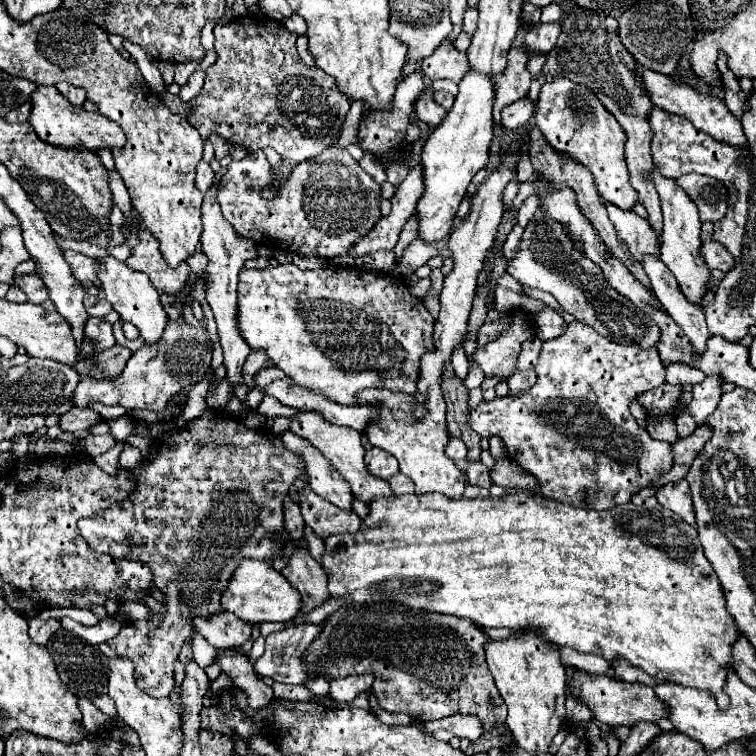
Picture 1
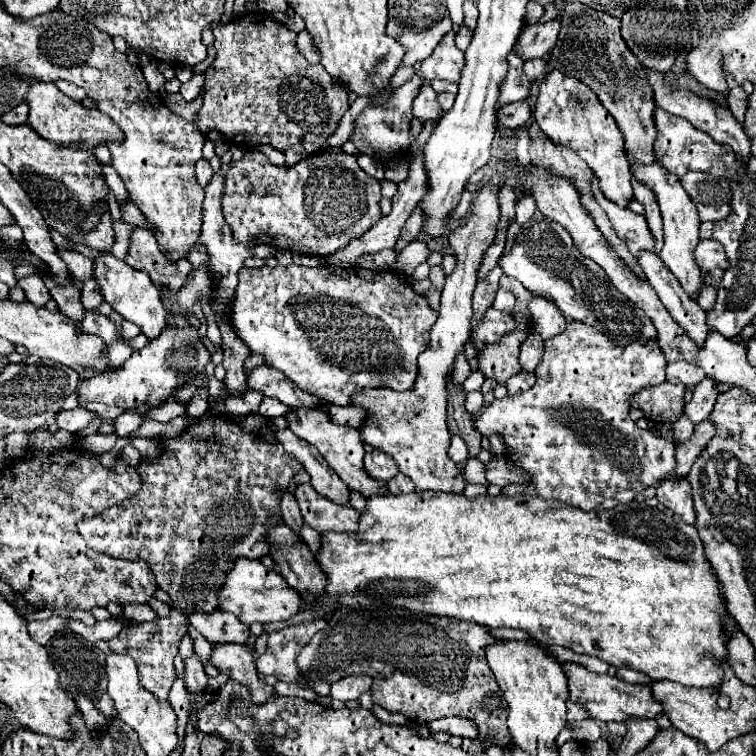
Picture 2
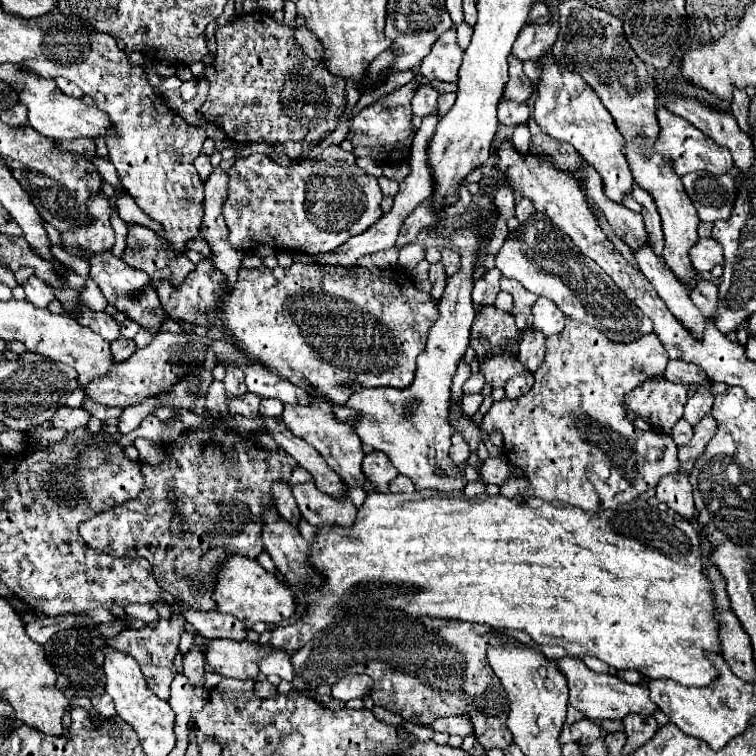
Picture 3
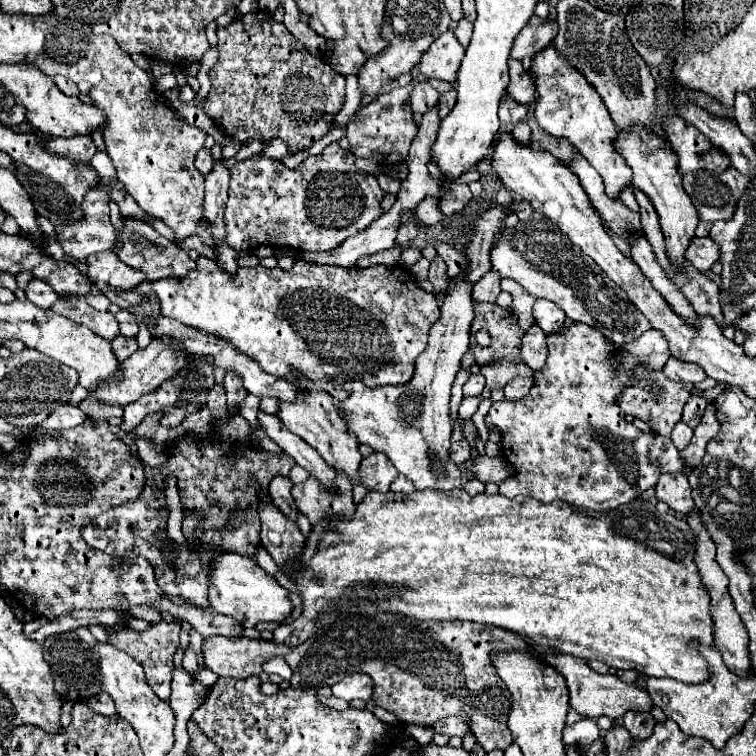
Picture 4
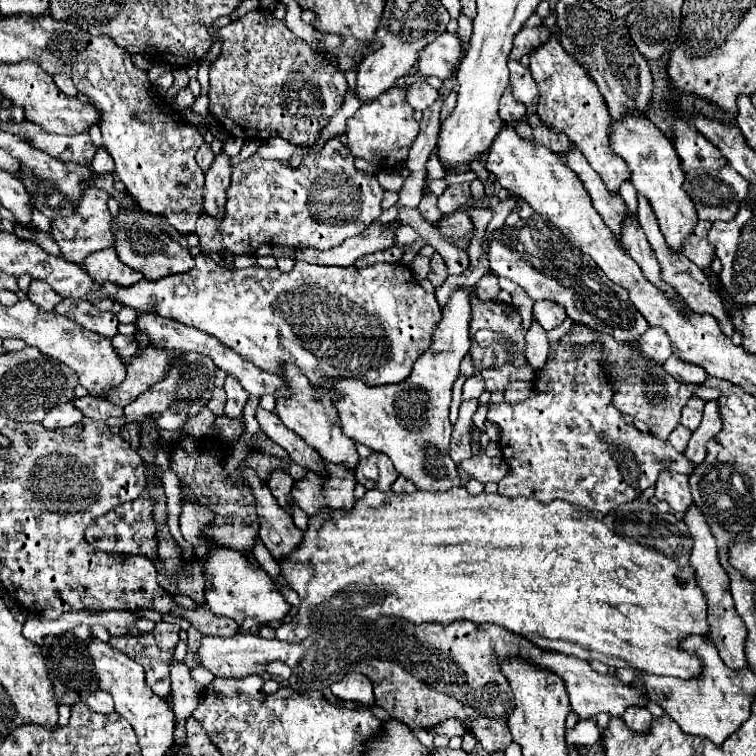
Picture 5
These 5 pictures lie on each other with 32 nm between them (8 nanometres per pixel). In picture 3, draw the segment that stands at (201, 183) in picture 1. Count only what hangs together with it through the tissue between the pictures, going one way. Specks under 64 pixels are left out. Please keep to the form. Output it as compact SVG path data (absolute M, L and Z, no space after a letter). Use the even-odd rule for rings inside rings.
M200 154L200 156L194 160L194 166L196 166L196 170L200 172L200 178L202 178L202 180L206 180L206 178L210 176L210 172L212 172L212 164L210 164L210 156L208 156L208 154Z

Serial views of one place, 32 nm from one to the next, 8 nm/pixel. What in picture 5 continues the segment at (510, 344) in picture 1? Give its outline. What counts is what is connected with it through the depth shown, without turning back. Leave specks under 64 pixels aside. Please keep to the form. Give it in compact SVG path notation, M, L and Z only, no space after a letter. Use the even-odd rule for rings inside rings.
M504 366L504 368L490 368L482 372L488 392L502 392L514 380L534 380L536 372L530 366Z

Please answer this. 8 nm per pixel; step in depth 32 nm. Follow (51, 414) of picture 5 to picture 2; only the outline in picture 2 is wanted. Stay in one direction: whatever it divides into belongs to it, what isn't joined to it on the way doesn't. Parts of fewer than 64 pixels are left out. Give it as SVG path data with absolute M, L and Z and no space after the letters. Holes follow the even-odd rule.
M82 406L74 408L74 410L60 410L56 414L56 426L64 428L68 432L78 432L78 430L84 430L92 418L94 418L94 414Z

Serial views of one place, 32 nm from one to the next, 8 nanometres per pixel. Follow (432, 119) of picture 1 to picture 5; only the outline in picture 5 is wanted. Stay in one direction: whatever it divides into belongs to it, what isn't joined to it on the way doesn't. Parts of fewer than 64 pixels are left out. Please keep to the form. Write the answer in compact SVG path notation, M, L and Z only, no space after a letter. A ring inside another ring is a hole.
M412 82L406 90L406 102L414 110L426 110L428 106L434 104L436 96L438 96L438 90L434 90L426 82Z

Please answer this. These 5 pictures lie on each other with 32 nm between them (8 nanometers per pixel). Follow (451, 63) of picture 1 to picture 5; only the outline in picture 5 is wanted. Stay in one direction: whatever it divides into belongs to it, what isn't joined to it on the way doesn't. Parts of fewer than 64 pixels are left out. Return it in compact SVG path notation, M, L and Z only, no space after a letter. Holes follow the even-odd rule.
M444 32L418 54L418 70L424 76L448 78L460 58L460 39L456 34Z

